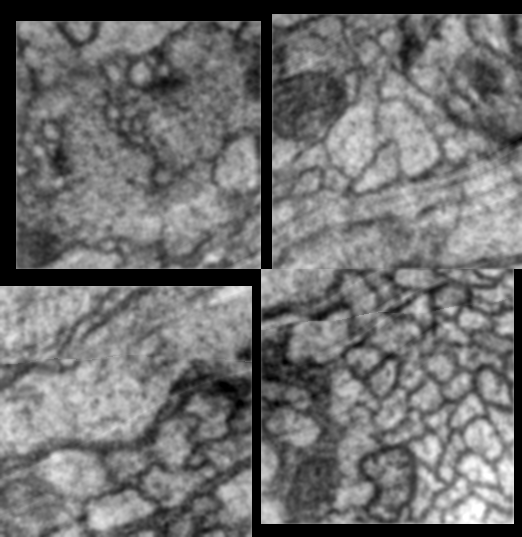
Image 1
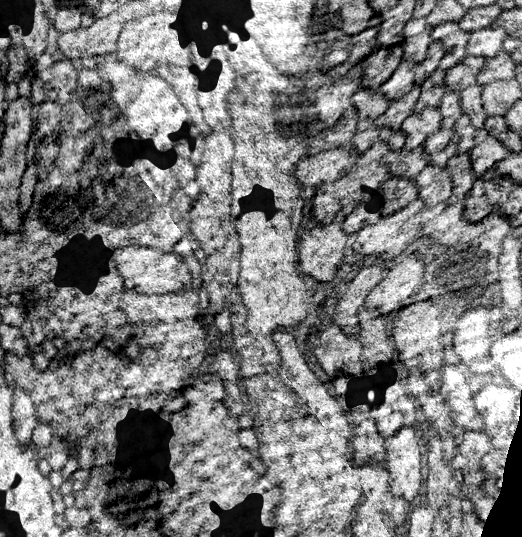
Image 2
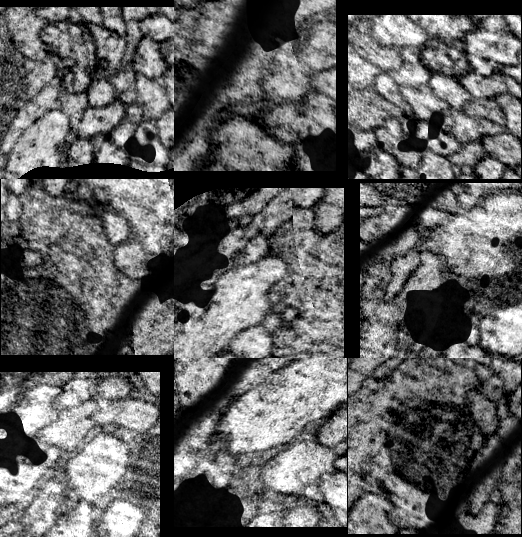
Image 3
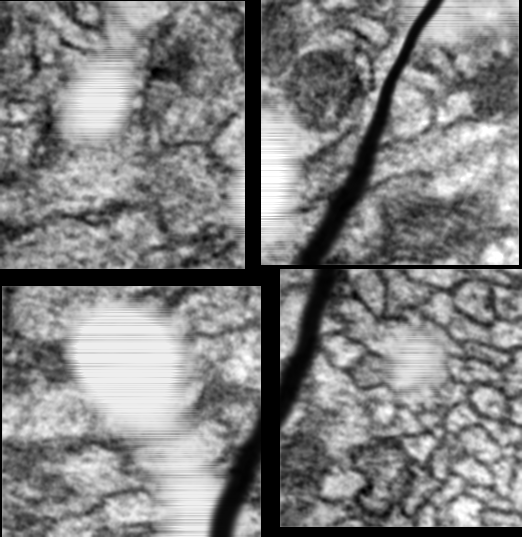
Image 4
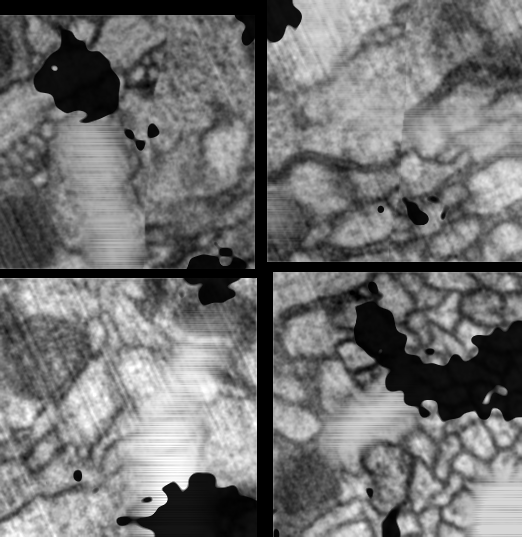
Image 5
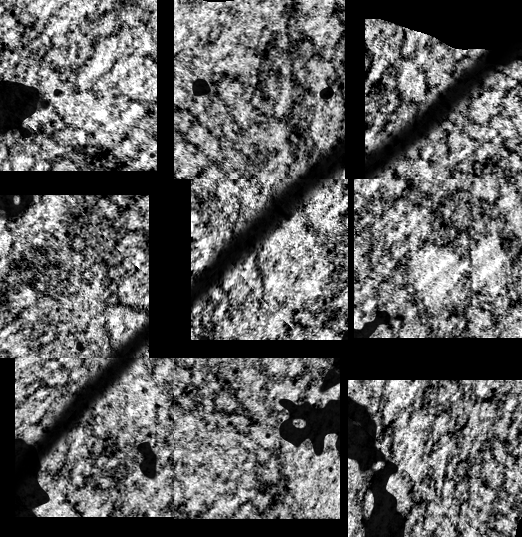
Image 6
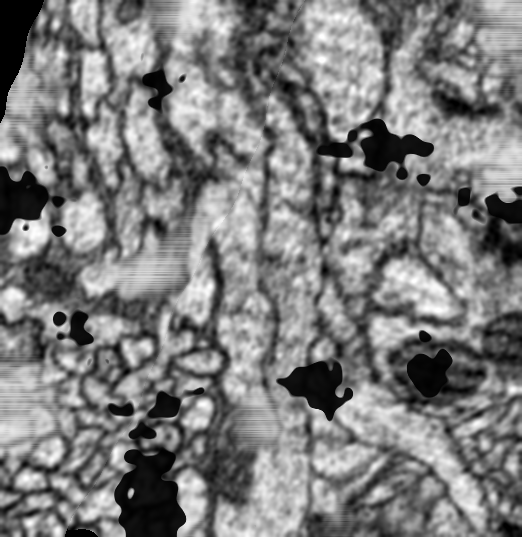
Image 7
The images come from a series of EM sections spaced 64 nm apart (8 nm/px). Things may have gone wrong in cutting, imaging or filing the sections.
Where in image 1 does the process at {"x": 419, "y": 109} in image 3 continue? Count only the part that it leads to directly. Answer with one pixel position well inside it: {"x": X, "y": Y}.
{"x": 446, "y": 328}

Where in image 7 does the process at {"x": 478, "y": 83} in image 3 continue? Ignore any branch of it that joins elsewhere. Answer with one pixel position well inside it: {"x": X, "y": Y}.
{"x": 119, "y": 455}

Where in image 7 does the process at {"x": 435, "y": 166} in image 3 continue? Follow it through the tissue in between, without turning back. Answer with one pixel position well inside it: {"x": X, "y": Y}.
{"x": 68, "y": 394}

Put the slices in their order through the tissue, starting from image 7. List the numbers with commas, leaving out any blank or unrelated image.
7, 4, 6, 1, 2, 5, 3

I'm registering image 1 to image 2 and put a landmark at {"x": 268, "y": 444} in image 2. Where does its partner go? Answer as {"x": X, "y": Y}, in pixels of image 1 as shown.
{"x": 84, "y": 346}

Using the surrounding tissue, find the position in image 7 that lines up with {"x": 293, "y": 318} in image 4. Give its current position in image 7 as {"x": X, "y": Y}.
{"x": 238, "y": 217}

